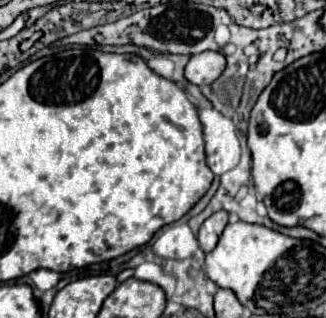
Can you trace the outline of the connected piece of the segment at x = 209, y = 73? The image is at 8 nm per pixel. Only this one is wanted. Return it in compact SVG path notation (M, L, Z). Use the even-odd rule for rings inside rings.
M201 52L191 56L185 66L187 82L195 86L207 86L219 78L225 68L225 56L221 52Z

